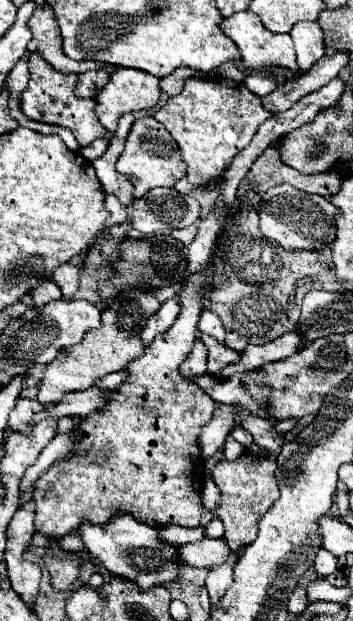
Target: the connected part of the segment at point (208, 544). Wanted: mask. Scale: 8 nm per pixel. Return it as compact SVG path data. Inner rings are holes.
M202 539L196 543L188 543L182 549L178 549L180 561L194 565L194 567L214 567L222 561L234 563L236 553L228 547L224 539Z

